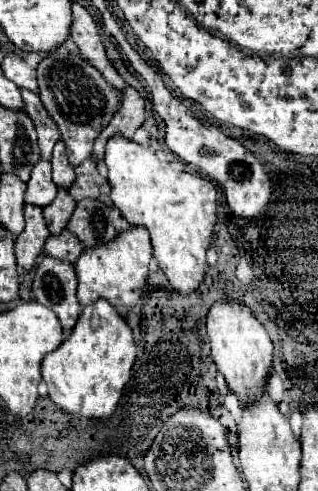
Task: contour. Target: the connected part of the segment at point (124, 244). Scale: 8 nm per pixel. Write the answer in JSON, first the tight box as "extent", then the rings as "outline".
{"extent":[75,226,151,314],"outline":[[[129,226],[121,234],[117,234],[109,244],[99,244],[93,248],[85,248],[77,258],[75,272],[79,280],[77,298],[81,304],[91,304],[97,298],[107,298],[115,308],[123,310],[125,314],[133,308],[145,288],[147,280],[147,266],[151,260],[151,242],[149,232],[143,226]]]}

